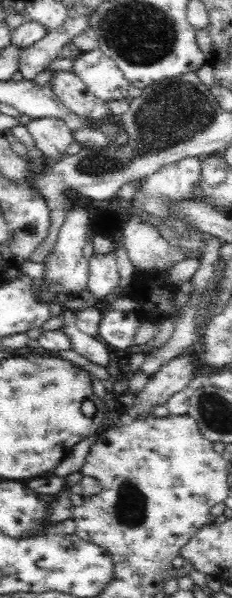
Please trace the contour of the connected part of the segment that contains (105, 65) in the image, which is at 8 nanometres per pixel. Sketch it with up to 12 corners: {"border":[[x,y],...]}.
{"border":[[99,49],[82,52],[72,71],[99,100],[115,102],[131,84]]}

